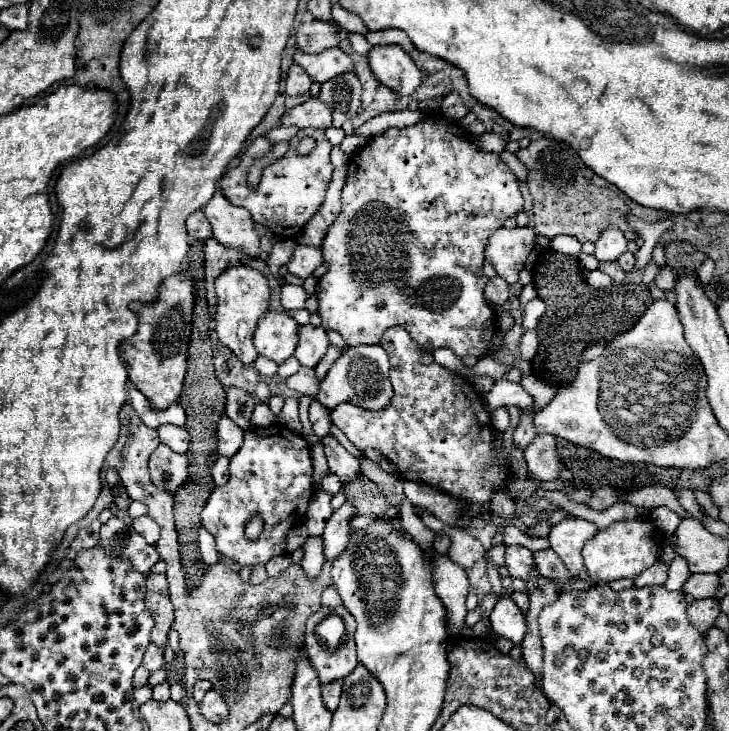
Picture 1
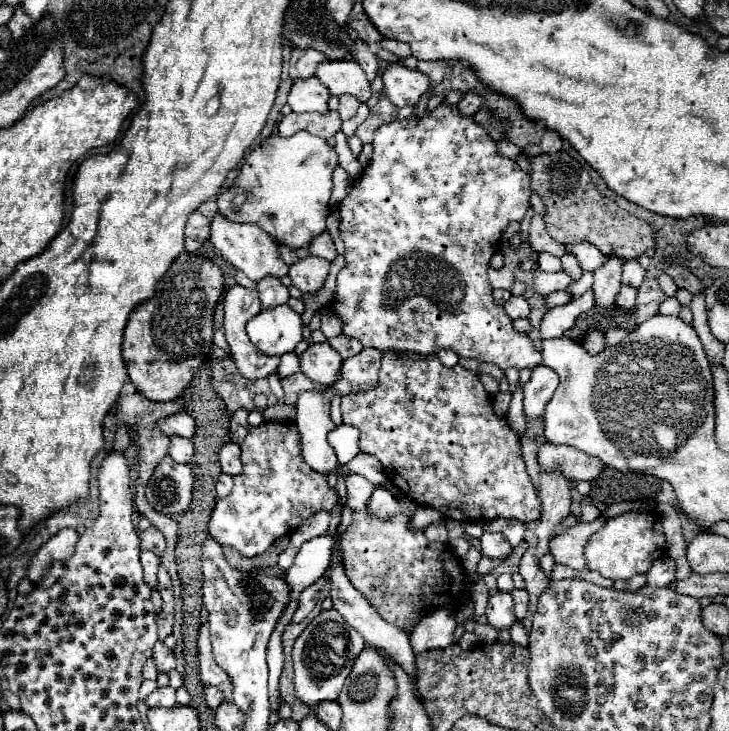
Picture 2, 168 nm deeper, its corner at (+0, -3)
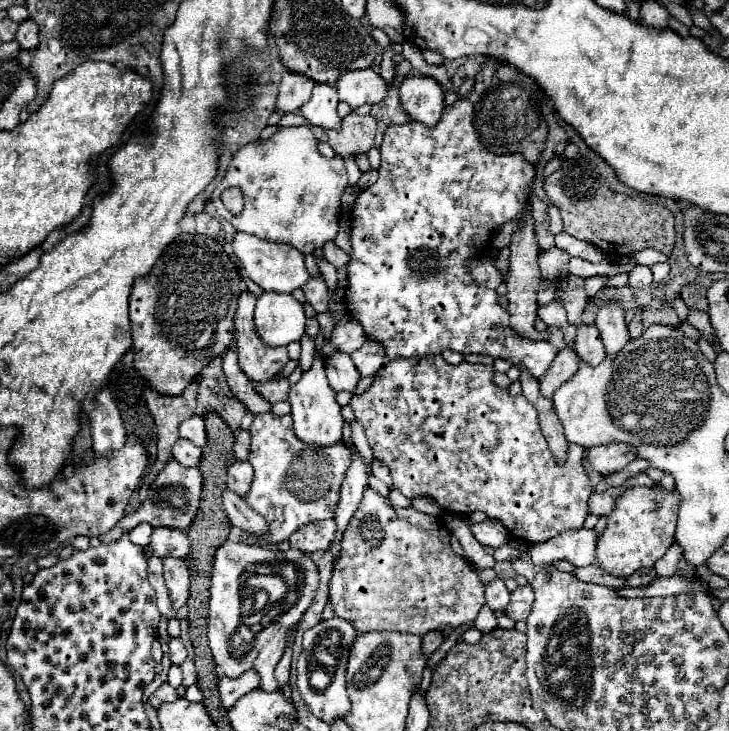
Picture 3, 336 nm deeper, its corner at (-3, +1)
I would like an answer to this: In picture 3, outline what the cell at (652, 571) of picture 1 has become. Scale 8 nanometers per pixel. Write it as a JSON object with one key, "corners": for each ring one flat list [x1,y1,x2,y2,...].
{"corners":[[673,543,673,545,669,547,669,551,653,565,655,571,657,571,657,575,659,575,659,577,671,577,671,575,677,571,677,563,679,563,681,557,683,557,681,545,679,545,679,543]]}

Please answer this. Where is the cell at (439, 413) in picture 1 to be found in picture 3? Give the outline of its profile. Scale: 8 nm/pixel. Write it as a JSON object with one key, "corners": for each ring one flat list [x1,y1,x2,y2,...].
{"corners":[[429,355,429,357,419,357,419,359,417,357,393,359,393,361,389,361,387,365,383,365,379,369,379,373,375,375,375,381,371,383,371,387,365,393,351,397,349,405,355,411,355,419,365,429,365,435,367,435,367,441,369,441,369,445,373,449,375,459,379,459,381,463,385,463,389,467,391,477,393,477,393,487,399,489,405,497,413,499,413,497,427,495,427,497,435,499,441,509,445,509,449,513,457,513,457,515,469,515,469,513,479,509,479,511,487,513,487,517,497,519,505,527,509,527,513,537,527,539,531,543,547,541,547,539,551,539,551,537,555,537,555,535,559,535,559,533,563,533,567,529,581,529,583,521,587,517,587,499,593,493,589,477,587,477,587,473,585,473,585,469,581,465,585,449,577,447,577,445,569,445,569,455,567,455,565,467,557,467,551,451,547,449,547,441,545,441,545,437,541,433,535,407,523,395,511,397,505,389,499,389,493,383,493,371,495,369,489,367,489,365,473,365,473,363,467,363,467,361,461,361,459,365,449,365,449,363,445,363,445,359,441,355]]}

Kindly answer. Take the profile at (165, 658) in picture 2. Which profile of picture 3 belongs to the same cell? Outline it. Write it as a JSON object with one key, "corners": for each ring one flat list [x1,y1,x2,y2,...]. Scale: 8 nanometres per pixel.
{"corners":[[171,639,169,641,169,661,173,665,181,665,185,661,185,657,187,657,187,649,181,643,181,639]]}

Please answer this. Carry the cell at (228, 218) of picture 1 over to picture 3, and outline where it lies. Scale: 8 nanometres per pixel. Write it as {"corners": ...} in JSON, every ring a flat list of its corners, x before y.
{"corners":[[237,231,235,237,233,237,233,251,235,251,237,259,241,261,247,277,251,281,255,281,263,291,291,293,293,289,303,287,303,283,309,279,309,273,303,265,303,255,293,245,273,243,273,241]]}

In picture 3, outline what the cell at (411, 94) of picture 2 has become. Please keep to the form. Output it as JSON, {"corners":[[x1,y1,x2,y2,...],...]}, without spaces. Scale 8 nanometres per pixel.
{"corners":[[409,75,399,85,399,101,401,107,415,119,425,125,437,123,441,111,445,109,443,103,443,89,433,77,425,75]]}

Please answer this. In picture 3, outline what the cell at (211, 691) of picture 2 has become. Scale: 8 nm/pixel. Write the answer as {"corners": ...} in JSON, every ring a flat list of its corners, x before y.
{"corners":[[249,671,247,675,243,675,241,679,229,679,229,677,221,677,219,679,219,697,225,709,233,707,233,703,243,697,245,693,249,693,251,689,255,689,259,683,257,673]]}

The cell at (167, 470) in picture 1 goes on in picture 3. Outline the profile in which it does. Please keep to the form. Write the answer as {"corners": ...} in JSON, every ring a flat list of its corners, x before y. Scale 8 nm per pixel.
{"corners":[[171,459,165,469,157,475,157,479,151,483,149,491,147,491,147,499,143,501,143,505,139,507,139,511,135,511,133,515,125,515,119,523,117,523,117,531,113,533,113,529,101,537,101,541,109,541,109,539,117,539,121,537,125,531,131,531,135,525,139,523,151,523,153,527,189,527,193,517,197,515,197,507,199,507,199,495,201,495,201,471,197,467,183,467,181,463,177,463,175,459]]}

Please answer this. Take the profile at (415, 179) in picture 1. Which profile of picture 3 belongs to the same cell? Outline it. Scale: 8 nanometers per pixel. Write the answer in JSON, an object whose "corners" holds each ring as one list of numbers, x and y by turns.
{"corners":[[457,99,451,107,443,109,443,117,439,119,437,125,425,127,419,121,407,121,403,125,389,125,383,133,383,143,379,147,381,151,381,167,379,167,379,179,375,185,359,191,353,209,351,209,351,263,347,269,347,279,349,285,345,289,345,305,347,311,351,313,353,319,359,321,363,327,365,335,371,341,383,343,387,357,397,359,397,357,425,357,425,355,441,355,445,349,457,351,457,353,481,353,481,355,491,355,493,359,505,359,511,365,519,369,527,369,531,377,539,379,547,369,549,363,555,359,557,349,549,341,533,341,509,327,509,311,497,303,499,295,493,289,487,289,483,285,473,283,473,277,469,273,469,261,477,255,477,239,479,243,489,243,495,229,499,229,503,223,521,219,521,215,529,209,529,195,531,187,535,183,535,167,521,155,521,153,509,153,509,155,495,155,483,147,483,143,477,137,477,131,473,127,473,105,467,99]]}

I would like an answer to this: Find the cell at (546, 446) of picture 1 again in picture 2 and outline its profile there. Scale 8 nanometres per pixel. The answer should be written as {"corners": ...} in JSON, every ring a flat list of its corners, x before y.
{"corners":[[546,443,538,451,538,463,546,469,560,469,570,481,594,481,606,467,600,459,568,445]]}

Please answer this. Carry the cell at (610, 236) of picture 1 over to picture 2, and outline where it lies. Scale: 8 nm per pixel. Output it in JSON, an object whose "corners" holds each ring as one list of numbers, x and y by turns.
{"corners":[[610,255,606,263,594,273,594,305,600,309,610,309,610,305,616,305,616,297,620,293,620,271,622,271,622,259,616,255]]}

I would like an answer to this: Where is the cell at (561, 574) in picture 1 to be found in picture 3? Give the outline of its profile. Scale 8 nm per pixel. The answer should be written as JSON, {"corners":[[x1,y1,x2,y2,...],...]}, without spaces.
{"corners":[[589,565,589,567,577,567,575,569,575,577,585,581,585,583,597,583,597,585,609,585,609,587,623,587,625,585,625,579,619,579,619,577,613,577,609,575,607,571,603,571,599,565]]}

